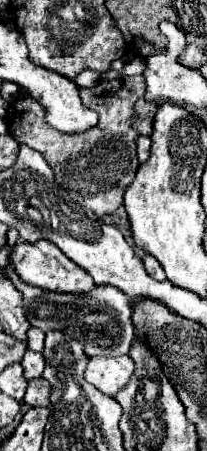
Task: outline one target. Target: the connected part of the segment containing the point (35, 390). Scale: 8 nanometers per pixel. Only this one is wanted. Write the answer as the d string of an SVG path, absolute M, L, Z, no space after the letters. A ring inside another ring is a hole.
M44 378L28 382L26 394L24 394L24 402L28 406L32 406L32 408L34 406L44 406L44 408L50 406L50 386L46 386Z

